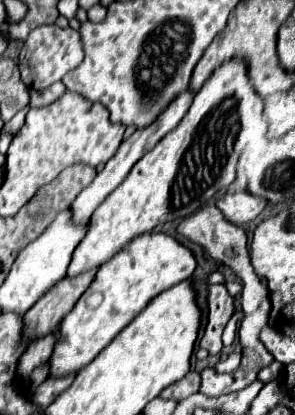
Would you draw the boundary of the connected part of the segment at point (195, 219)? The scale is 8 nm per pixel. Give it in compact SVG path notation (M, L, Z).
M204 205L200 211L184 217L176 229L180 235L184 235L186 239L190 239L192 243L198 243L200 247L204 247L212 259L216 261L222 261L224 265L232 267L234 273L242 279L242 311L244 315L250 315L256 311L256 305L260 305L262 297L264 297L264 285L260 289L260 279L258 275L254 273L252 265L250 265L250 255L248 255L248 249L244 247L244 243L248 245L248 237L246 237L246 231L230 221L226 221L226 217L222 215L222 211L214 205Z

